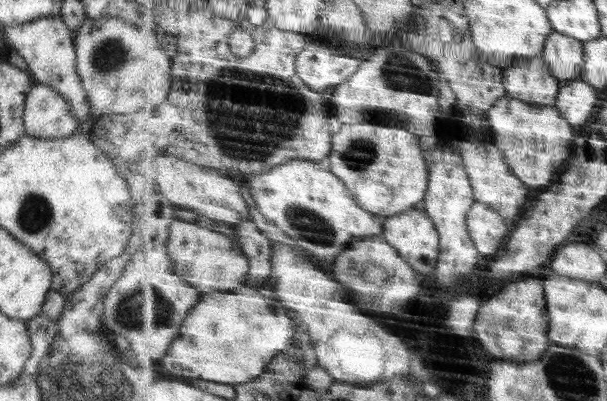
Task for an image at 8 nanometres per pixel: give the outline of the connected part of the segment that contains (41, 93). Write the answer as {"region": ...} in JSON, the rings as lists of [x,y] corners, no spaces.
{"region":[[[36,82],[25,100],[23,122],[27,136],[47,140],[72,136],[79,128],[65,98]]]}

